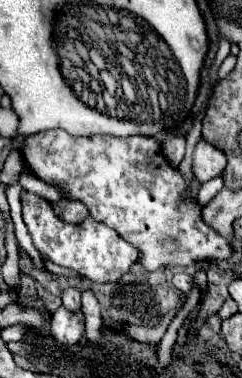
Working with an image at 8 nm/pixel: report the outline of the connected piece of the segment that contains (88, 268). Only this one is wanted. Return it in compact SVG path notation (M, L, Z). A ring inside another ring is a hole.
M21 192L21 202L23 202L23 220L33 236L37 250L49 256L51 262L77 270L85 280L99 284L119 280L119 276L123 276L129 270L129 266L137 260L137 248L121 240L121 236L115 230L107 228L105 224L99 224L93 218L87 218L81 224L67 224L63 220L57 220L49 202L31 192Z

